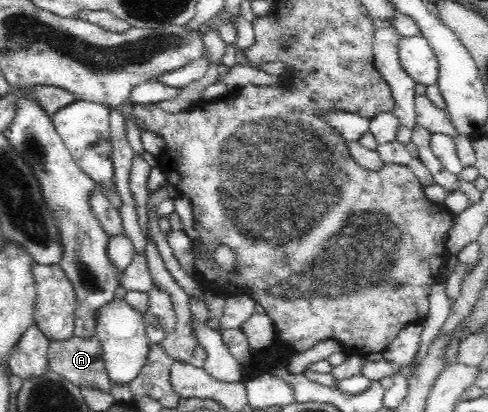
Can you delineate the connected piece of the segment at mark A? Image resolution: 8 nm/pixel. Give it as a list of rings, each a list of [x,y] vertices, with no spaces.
[[[73,334],[66,340],[49,341],[47,361],[51,371],[78,388],[88,386],[101,392],[111,392],[112,383],[97,336],[80,338]]]

